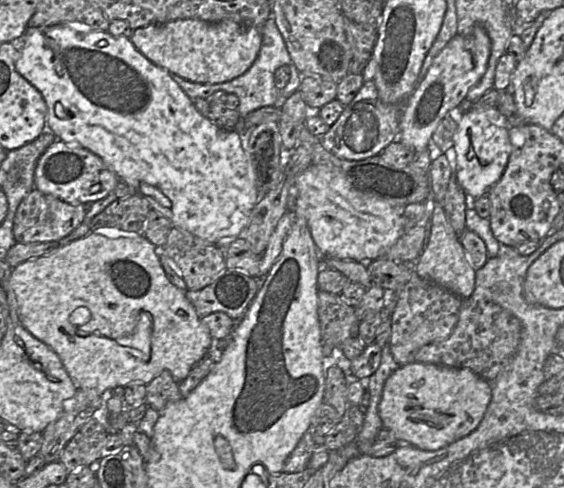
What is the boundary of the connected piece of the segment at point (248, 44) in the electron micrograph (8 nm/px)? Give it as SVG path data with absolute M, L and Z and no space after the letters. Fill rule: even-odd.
M178 19L135 29L130 40L155 65L187 81L211 85L243 75L259 53L262 34L261 28L228 19L218 22Z

